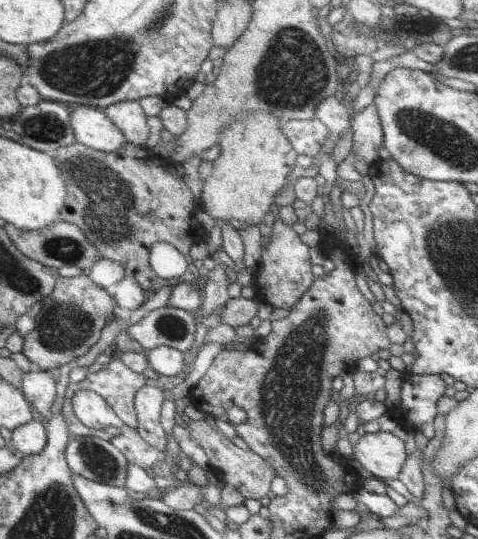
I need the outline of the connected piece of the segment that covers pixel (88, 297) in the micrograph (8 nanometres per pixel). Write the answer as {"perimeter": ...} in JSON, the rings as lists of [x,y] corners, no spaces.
{"perimeter":[[[87,275],[59,277],[54,289],[41,300],[41,309],[35,316],[35,328],[23,338],[22,353],[34,368],[57,370],[84,356],[100,339],[107,318],[113,316],[116,320],[119,313],[108,289],[96,285]]]}

